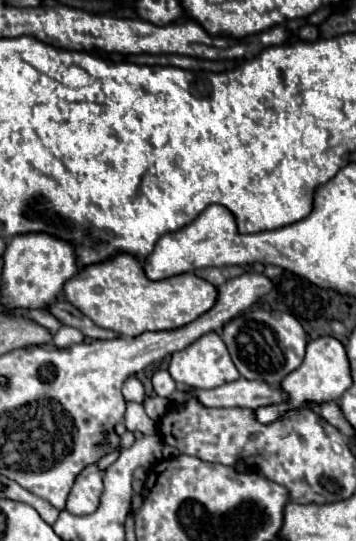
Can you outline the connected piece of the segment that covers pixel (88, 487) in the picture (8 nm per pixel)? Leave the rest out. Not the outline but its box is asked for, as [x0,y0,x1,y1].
[65,464,105,516]

